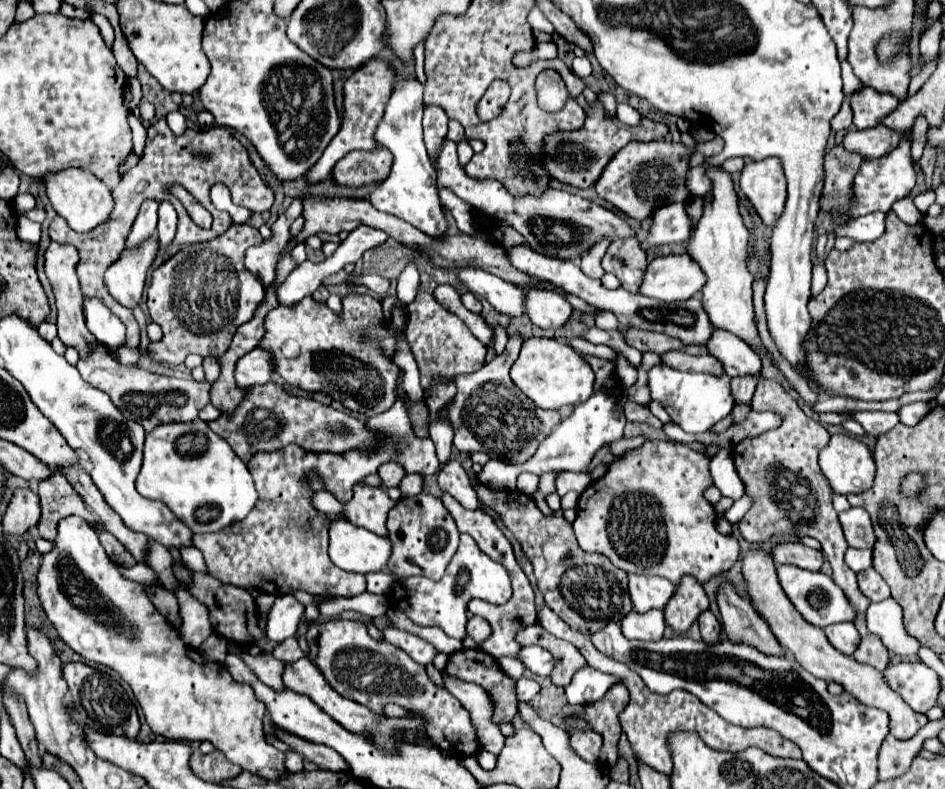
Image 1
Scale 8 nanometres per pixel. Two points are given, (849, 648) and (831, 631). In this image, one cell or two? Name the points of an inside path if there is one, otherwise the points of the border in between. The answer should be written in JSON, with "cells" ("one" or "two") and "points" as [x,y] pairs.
{"cells":"one","points":[[838,641]]}

